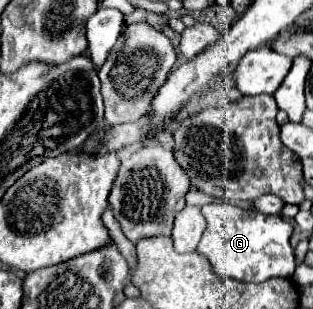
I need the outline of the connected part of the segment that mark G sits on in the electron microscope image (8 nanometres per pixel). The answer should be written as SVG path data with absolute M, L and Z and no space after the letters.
M210 202L202 206L206 218L206 230L198 244L216 274L228 280L240 282L264 282L272 276L292 276L296 262L290 246L294 226L278 214L262 214L256 210L244 210L224 202Z

